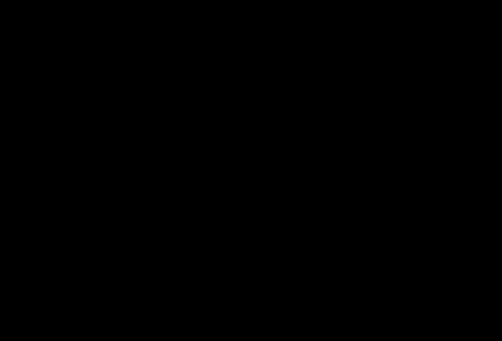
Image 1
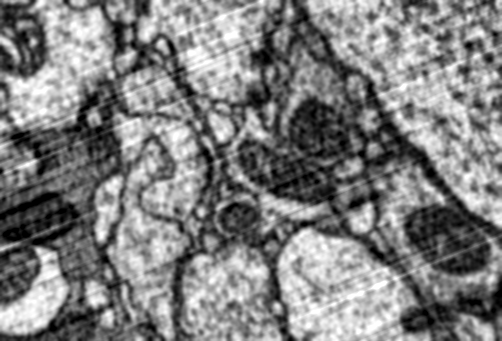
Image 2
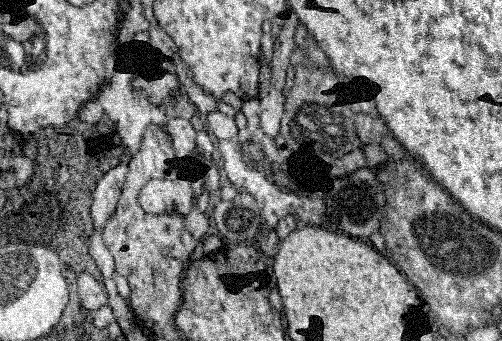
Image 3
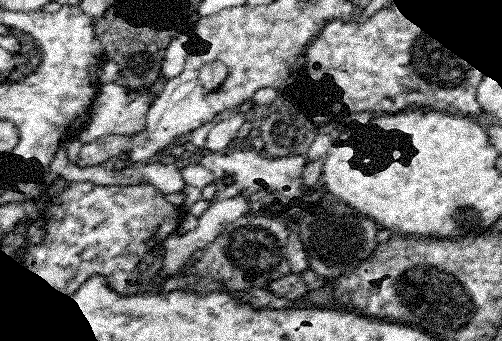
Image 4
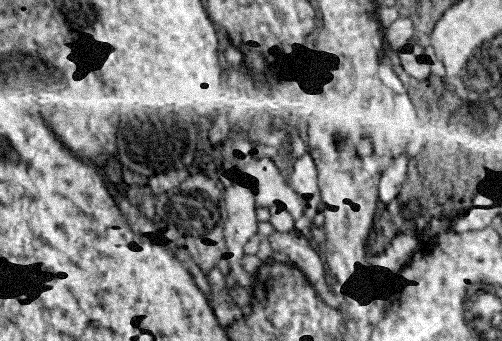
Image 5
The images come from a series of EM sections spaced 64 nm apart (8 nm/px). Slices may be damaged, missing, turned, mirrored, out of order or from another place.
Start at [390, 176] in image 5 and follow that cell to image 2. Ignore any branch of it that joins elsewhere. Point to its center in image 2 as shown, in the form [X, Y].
[107, 198]

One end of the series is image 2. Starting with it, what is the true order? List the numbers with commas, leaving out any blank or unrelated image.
2, 3, 4, 5

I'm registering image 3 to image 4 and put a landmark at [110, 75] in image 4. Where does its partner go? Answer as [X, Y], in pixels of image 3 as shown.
[92, 111]

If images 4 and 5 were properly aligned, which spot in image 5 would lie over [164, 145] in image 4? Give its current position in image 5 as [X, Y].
[328, 229]

